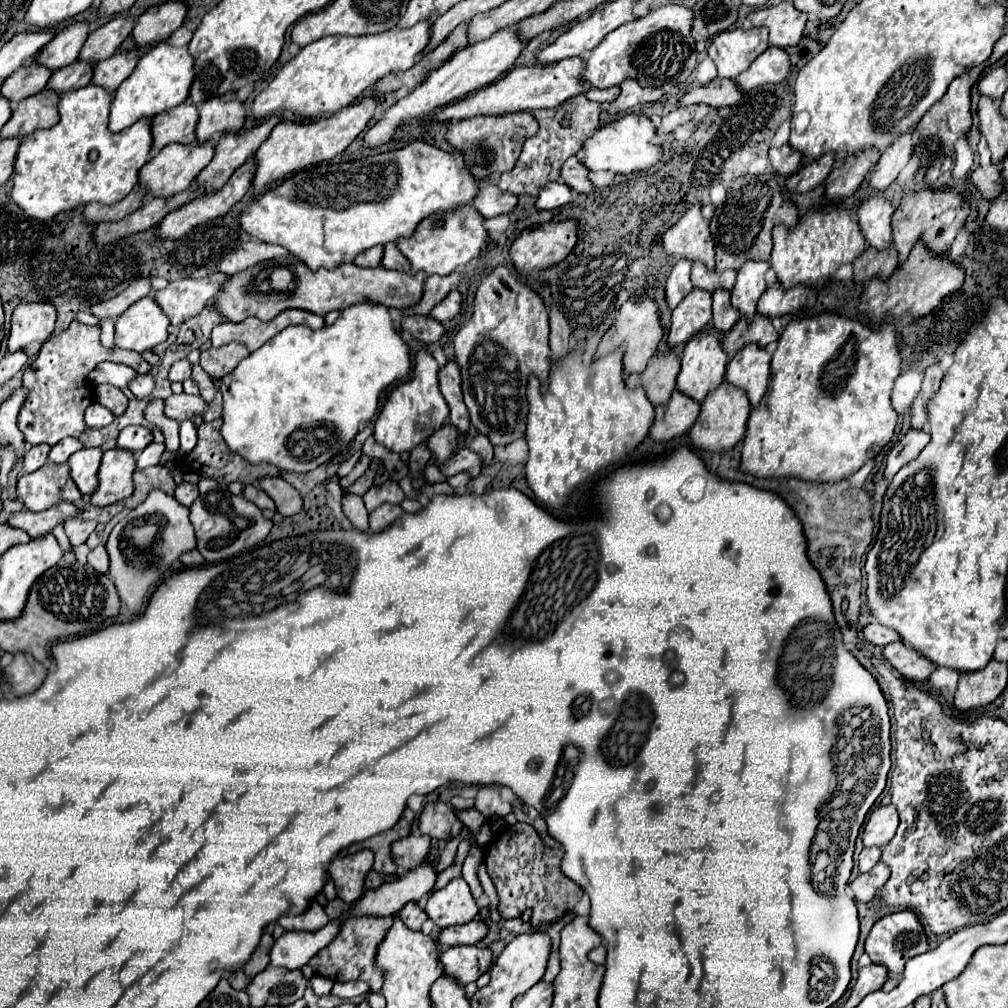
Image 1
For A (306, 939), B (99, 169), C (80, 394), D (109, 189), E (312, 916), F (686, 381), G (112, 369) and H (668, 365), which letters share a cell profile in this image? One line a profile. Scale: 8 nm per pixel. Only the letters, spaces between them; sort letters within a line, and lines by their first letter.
A
B D
C
E
F
G
H

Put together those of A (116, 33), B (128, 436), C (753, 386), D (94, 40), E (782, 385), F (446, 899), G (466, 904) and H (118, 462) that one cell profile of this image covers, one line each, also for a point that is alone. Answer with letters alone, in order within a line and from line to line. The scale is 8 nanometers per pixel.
A D
B
C
E
F G
H

